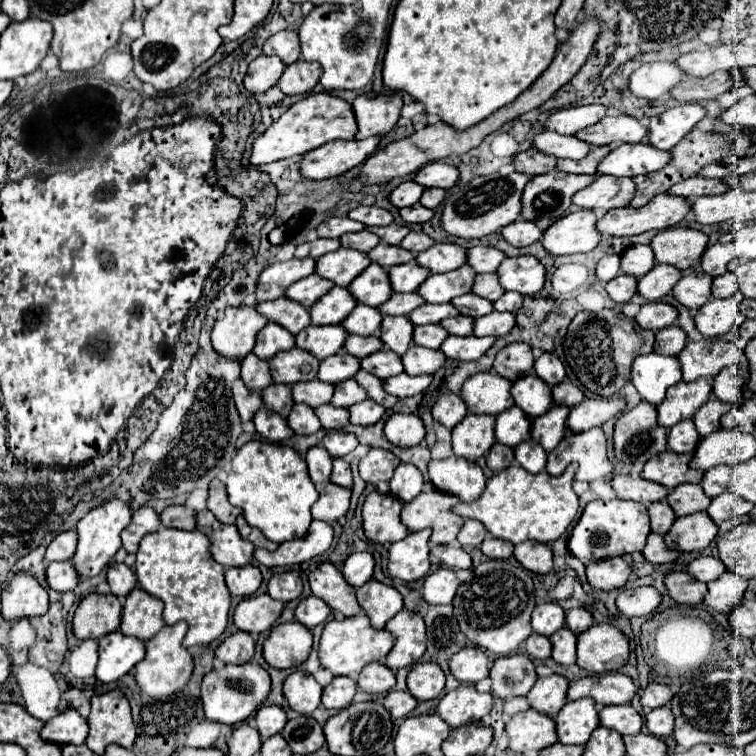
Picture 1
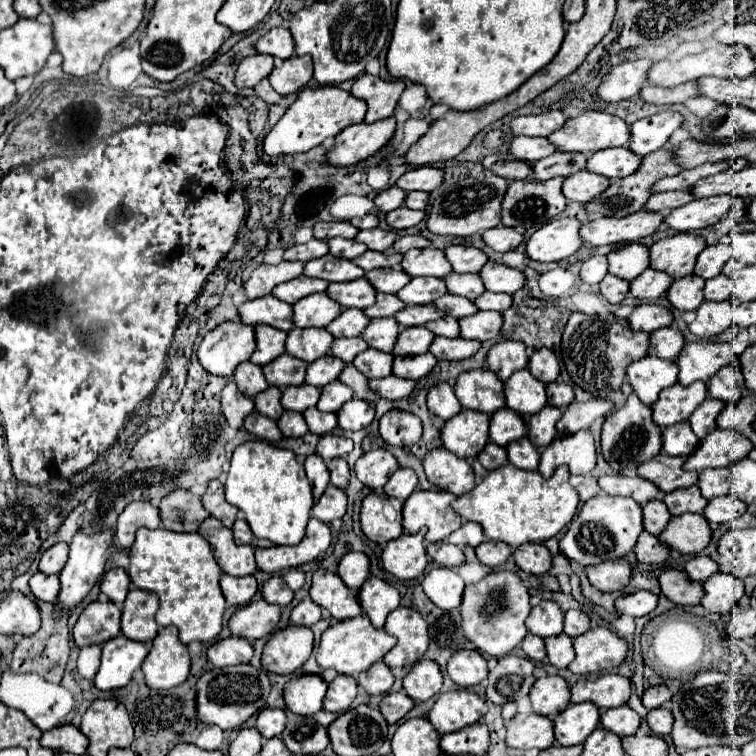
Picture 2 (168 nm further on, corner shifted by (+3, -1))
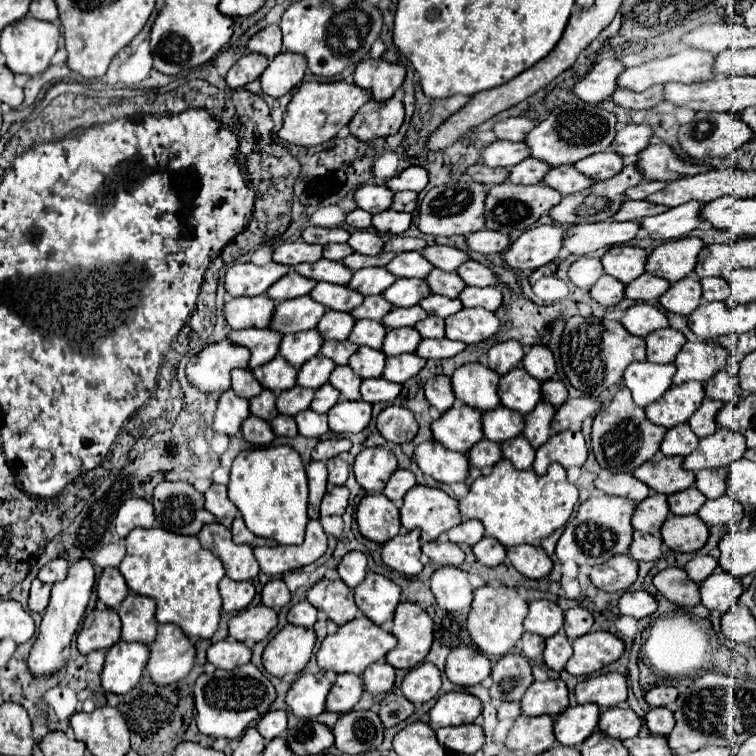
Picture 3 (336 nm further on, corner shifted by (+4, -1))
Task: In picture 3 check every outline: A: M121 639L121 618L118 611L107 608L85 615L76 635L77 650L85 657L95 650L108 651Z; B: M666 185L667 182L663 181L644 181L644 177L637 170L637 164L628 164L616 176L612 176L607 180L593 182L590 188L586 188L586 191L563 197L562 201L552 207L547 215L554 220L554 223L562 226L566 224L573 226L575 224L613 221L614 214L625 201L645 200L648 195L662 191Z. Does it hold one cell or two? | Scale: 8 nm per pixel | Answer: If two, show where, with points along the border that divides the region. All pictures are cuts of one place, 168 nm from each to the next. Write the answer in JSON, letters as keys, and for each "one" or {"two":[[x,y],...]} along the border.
{"A":"one","B":{"two":[[643,181],[641,180],[630,186],[625,191],[624,196],[627,199]]}}

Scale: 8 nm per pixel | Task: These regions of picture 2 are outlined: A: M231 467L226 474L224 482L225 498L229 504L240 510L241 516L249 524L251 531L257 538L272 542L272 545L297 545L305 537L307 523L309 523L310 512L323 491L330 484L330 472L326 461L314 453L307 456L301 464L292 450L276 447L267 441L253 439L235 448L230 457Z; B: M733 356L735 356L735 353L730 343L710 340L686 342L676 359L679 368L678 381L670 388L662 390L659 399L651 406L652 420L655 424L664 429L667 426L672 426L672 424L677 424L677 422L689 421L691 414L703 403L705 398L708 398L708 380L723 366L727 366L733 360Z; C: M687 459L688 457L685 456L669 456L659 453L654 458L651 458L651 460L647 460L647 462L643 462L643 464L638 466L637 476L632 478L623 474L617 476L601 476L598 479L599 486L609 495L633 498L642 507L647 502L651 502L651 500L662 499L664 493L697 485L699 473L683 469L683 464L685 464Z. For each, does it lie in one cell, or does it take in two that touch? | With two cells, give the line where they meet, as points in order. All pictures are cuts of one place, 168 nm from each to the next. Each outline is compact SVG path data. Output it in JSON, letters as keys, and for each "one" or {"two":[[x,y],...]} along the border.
{"A":{"two":[[303,464],[303,469],[315,501]]},"B":{"two":[[678,380],[682,385],[688,385],[698,380],[706,384]]},"C":{"two":[[638,475],[651,481],[663,493]]}}

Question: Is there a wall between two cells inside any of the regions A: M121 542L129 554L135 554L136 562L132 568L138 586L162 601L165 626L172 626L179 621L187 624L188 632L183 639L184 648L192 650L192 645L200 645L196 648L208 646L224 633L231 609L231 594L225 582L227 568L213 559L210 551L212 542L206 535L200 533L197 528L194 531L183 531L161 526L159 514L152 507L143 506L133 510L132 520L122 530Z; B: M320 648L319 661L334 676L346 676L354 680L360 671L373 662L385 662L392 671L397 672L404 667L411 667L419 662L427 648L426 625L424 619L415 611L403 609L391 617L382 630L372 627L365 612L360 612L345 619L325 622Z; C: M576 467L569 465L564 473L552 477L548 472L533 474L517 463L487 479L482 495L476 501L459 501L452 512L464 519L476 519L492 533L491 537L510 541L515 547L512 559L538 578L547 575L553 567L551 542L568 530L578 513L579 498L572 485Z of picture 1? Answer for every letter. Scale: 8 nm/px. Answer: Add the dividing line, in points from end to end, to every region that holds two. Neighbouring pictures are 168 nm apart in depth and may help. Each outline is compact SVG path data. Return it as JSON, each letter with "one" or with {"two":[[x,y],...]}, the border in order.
{"A":{"two":[[160,525],[156,530],[147,533],[139,541],[136,553]]},"B":{"two":[[384,628],[394,638],[394,644],[387,653],[385,661]]},"C":{"two":[[548,544],[529,539],[514,545]]}}

